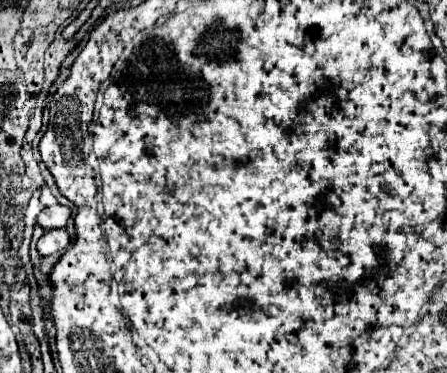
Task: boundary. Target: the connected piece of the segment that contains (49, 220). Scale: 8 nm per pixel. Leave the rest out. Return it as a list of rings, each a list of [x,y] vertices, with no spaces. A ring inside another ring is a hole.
[[[60,203],[52,205],[52,207],[46,207],[40,215],[38,215],[38,225],[42,229],[60,229],[60,227],[66,227],[68,223],[68,217],[70,217],[70,207],[64,207]]]

